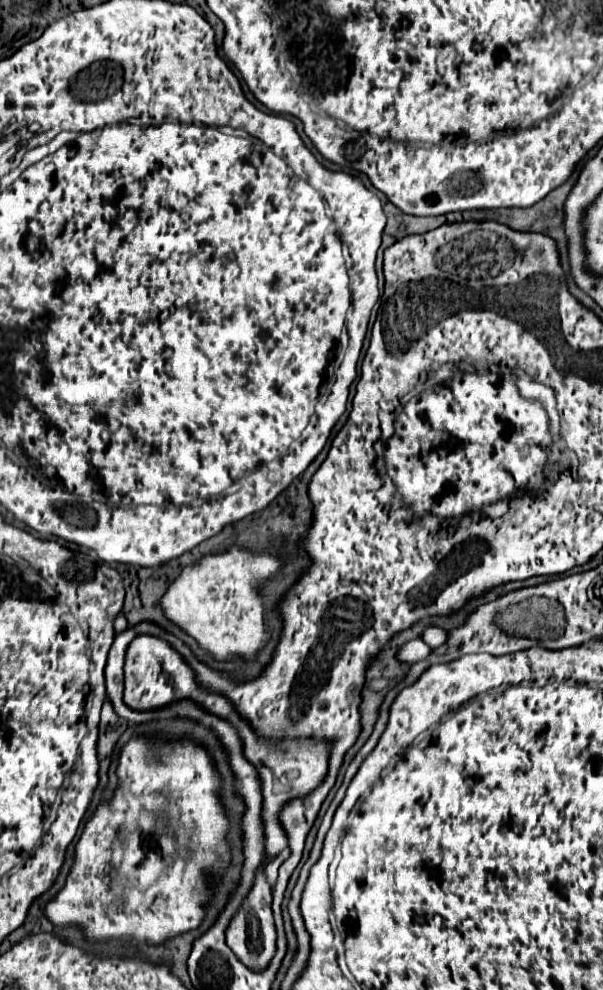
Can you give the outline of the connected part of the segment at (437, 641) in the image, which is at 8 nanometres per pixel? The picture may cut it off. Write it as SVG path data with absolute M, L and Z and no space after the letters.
M431 625L423 633L423 641L431 648L437 648L442 645L442 642L447 640L447 632L443 629Z

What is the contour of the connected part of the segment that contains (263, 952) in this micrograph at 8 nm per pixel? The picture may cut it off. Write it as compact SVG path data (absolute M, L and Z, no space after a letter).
M262 871L258 873L256 883L254 883L248 899L244 901L240 913L234 915L230 927L226 929L226 943L248 969L260 973L262 969L266 969L266 965L270 965L270 961L276 953L276 927L274 927L274 917L272 917L270 887L268 887L268 881Z

